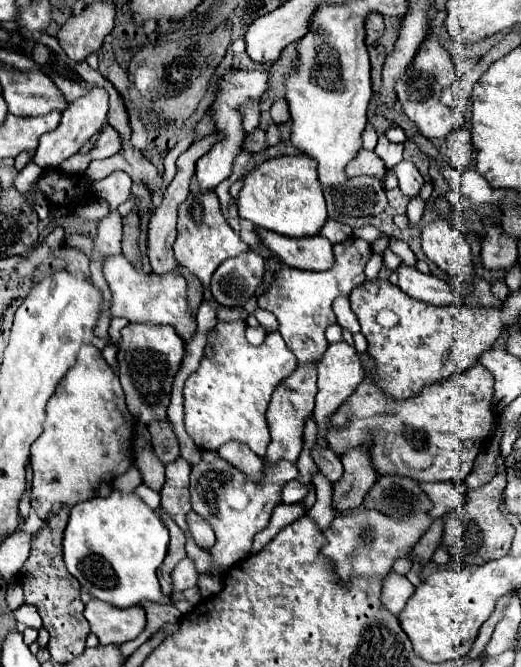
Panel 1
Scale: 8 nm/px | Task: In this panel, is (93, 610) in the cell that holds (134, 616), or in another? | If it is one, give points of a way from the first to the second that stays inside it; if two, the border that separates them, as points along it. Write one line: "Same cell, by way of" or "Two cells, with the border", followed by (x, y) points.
Same cell, by way of (113, 618)

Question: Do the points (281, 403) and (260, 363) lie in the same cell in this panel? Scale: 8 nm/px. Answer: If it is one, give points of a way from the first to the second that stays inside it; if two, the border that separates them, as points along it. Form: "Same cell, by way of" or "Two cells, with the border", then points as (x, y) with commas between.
Two cells, with the border (264, 458), (268, 442), (271, 440), (266, 424), (267, 409), (277, 387), (287, 377), (290, 377), (297, 370), (298, 366)

